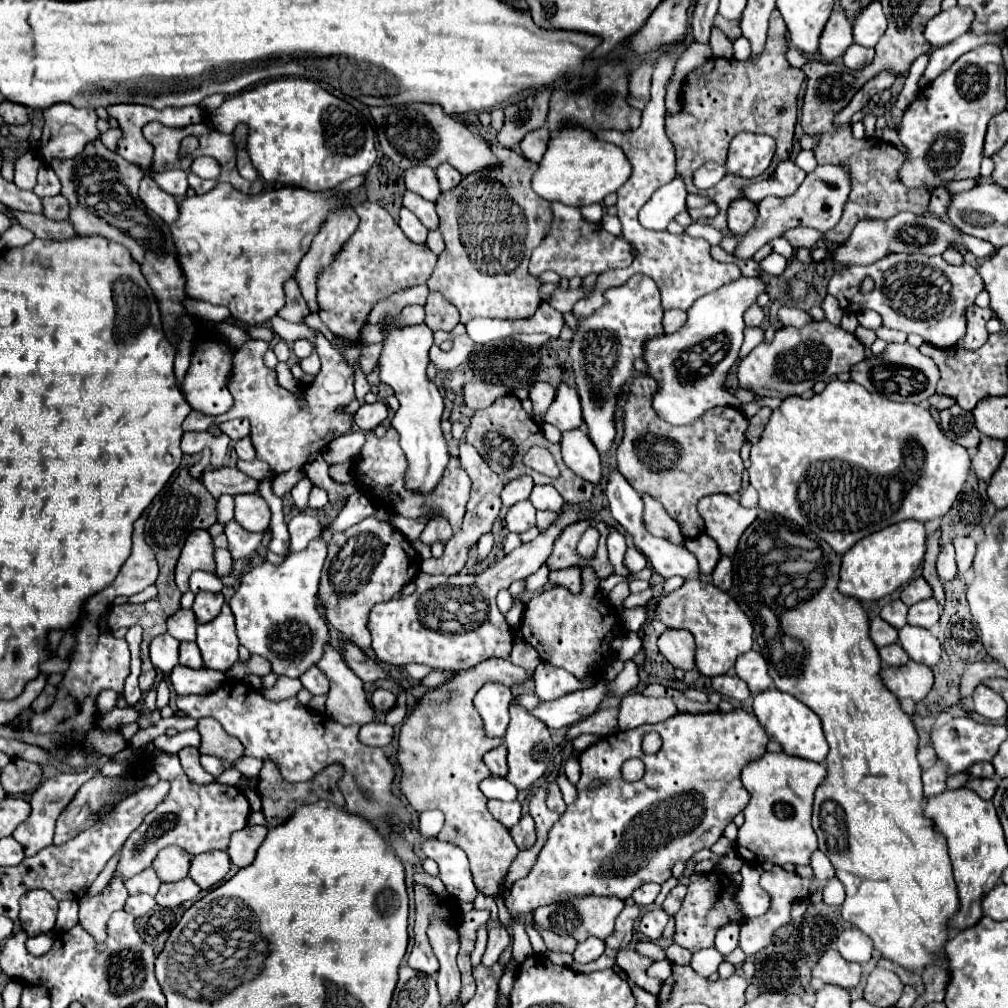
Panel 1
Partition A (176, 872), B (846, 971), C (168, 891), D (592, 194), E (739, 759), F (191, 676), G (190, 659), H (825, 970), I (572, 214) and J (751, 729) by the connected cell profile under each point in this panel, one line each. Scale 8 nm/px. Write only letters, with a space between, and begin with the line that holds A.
A
B H
C
D
E J
F
G
I

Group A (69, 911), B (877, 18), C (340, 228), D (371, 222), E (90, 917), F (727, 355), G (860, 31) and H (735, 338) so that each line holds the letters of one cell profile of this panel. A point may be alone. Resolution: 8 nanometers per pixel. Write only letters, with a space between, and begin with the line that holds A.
A
B G
C
D
E
F H

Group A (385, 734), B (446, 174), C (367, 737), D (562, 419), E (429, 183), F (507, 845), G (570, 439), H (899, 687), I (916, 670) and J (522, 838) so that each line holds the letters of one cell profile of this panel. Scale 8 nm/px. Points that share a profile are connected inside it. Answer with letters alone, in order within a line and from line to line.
A C
B
D
E
F
G
H I
J

